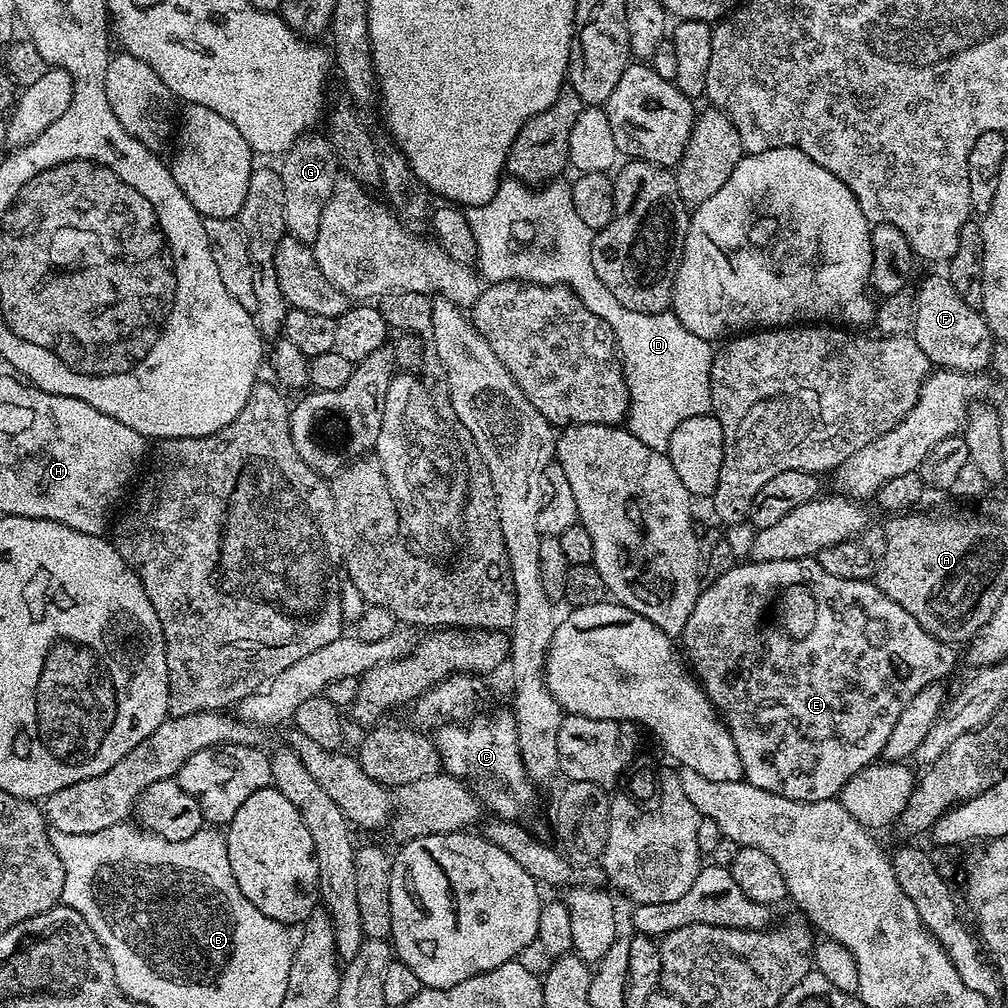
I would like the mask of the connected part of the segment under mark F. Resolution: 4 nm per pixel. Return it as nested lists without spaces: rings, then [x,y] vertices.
[[[947,275],[928,276],[920,284],[920,289],[915,289],[914,303],[916,306],[916,316],[912,319],[912,339],[922,346],[922,354],[926,354],[929,365],[940,370],[951,370],[953,372],[967,372],[969,374],[980,374],[988,368],[990,354],[994,337],[988,321],[977,309],[966,306],[962,298],[958,298],[958,290],[949,282]]]

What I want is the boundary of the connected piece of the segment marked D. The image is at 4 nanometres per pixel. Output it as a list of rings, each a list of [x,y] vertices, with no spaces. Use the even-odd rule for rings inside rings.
[[[505,178],[501,180],[494,198],[477,208],[469,208],[466,212],[470,222],[470,230],[474,230],[476,243],[476,263],[479,275],[485,281],[497,284],[503,280],[522,280],[526,284],[565,284],[590,310],[590,314],[598,314],[606,326],[616,335],[618,359],[624,368],[624,377],[628,387],[628,414],[626,427],[646,446],[667,453],[670,434],[686,422],[686,418],[707,416],[712,411],[712,395],[708,379],[712,369],[714,348],[711,343],[698,334],[690,334],[686,326],[669,310],[658,314],[642,314],[638,310],[626,310],[606,286],[602,286],[602,278],[594,274],[592,261],[593,229],[578,218],[578,210],[574,210],[572,186],[567,179],[557,178],[543,186],[529,186],[520,180]]]

